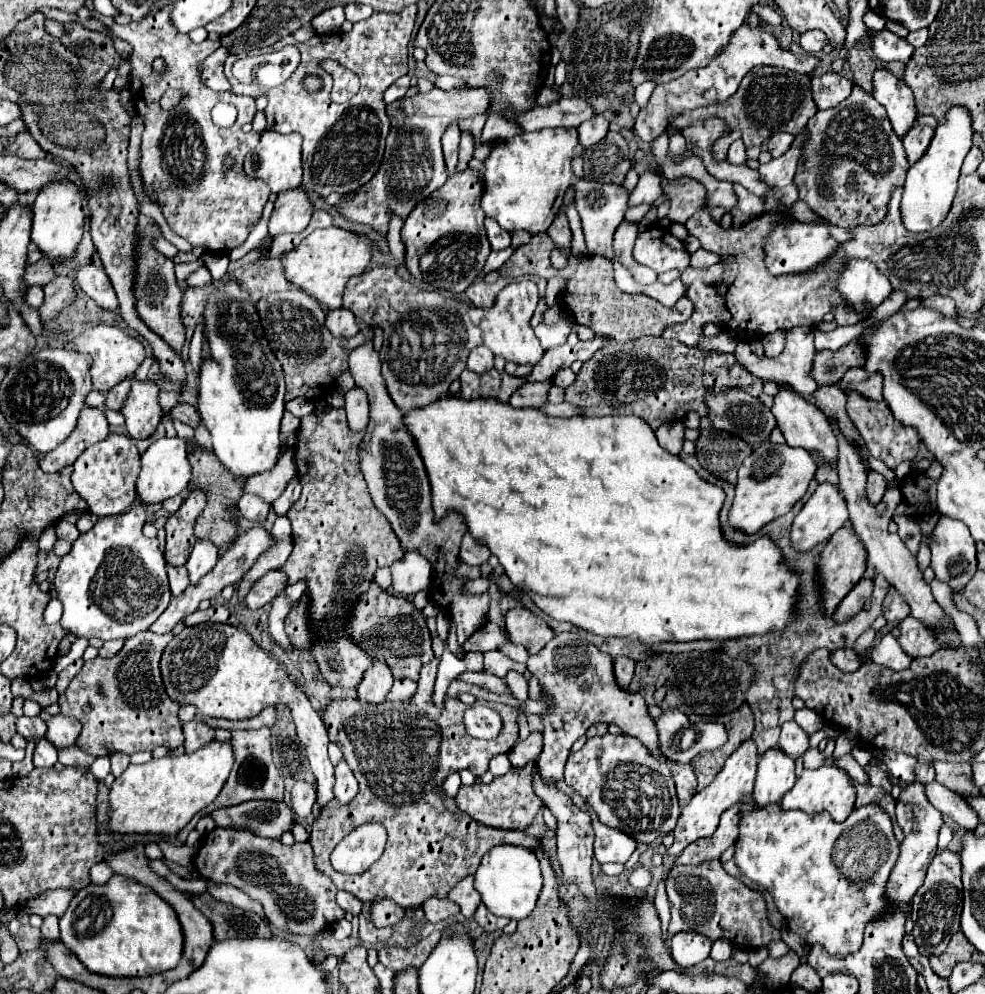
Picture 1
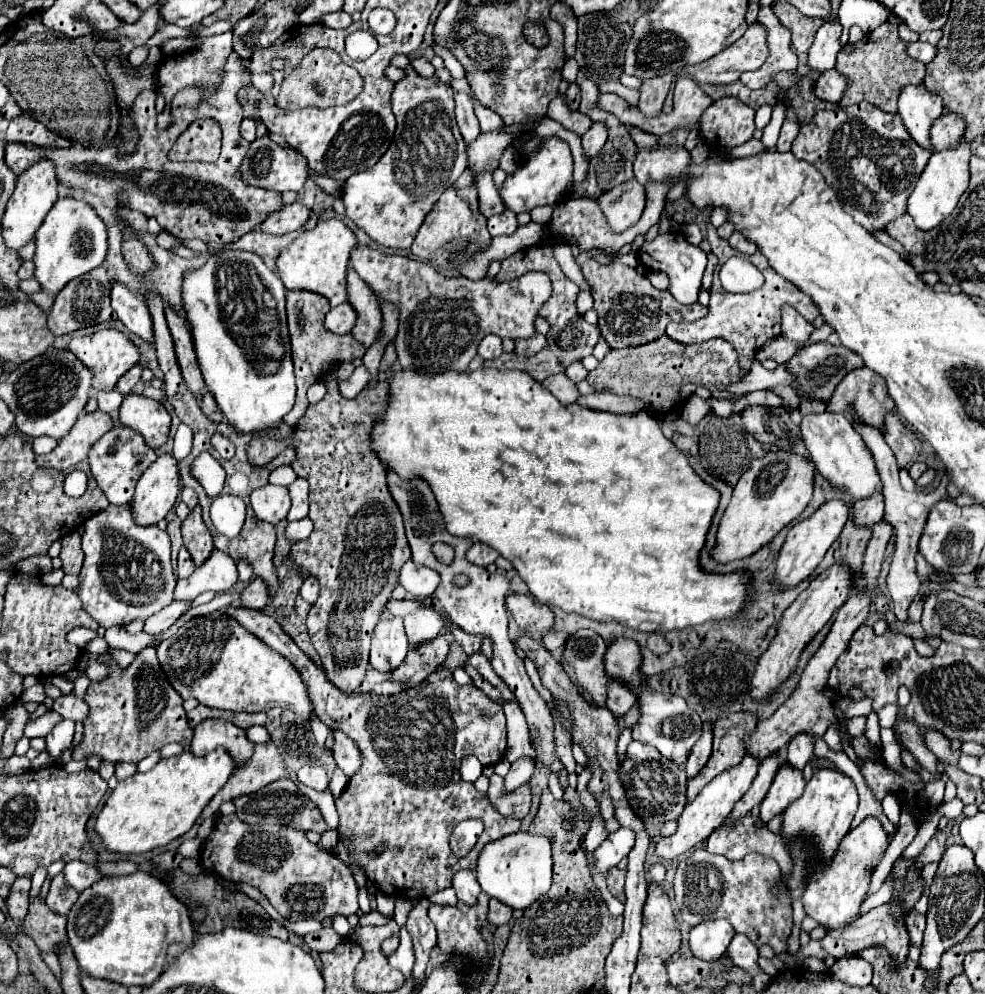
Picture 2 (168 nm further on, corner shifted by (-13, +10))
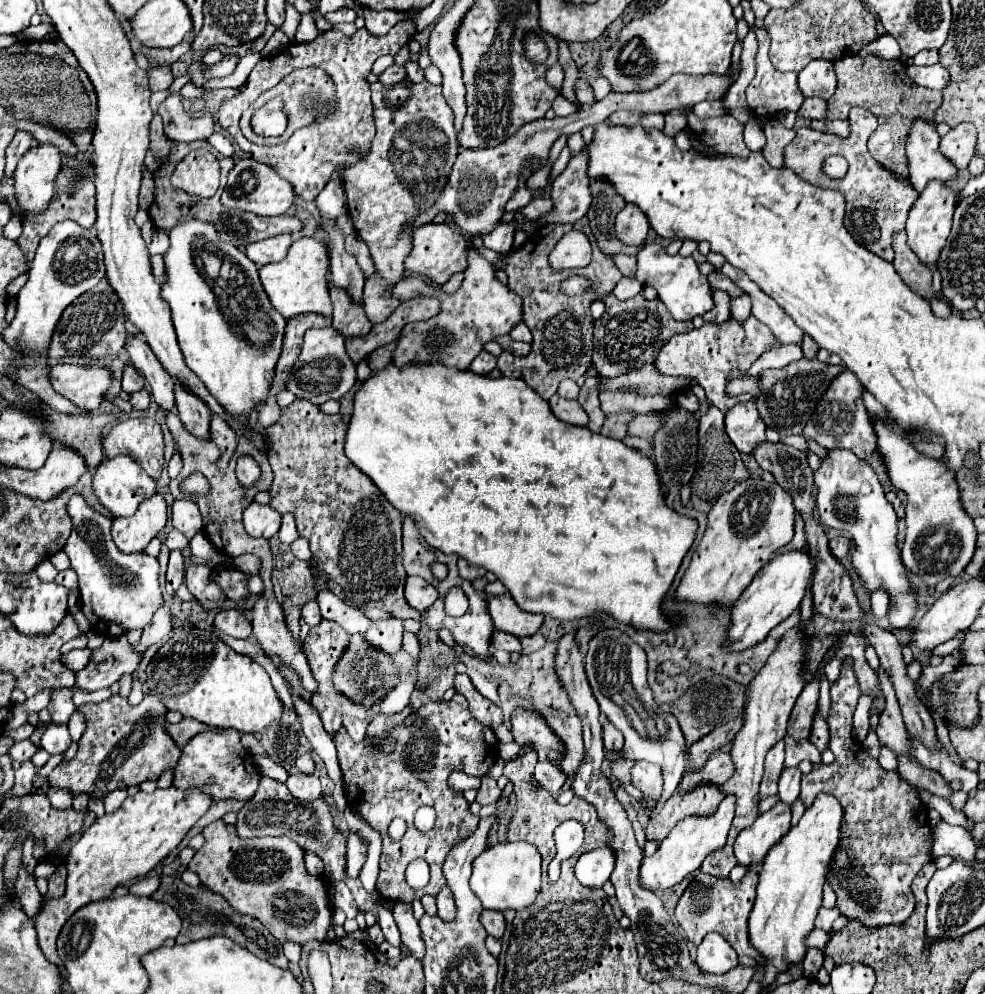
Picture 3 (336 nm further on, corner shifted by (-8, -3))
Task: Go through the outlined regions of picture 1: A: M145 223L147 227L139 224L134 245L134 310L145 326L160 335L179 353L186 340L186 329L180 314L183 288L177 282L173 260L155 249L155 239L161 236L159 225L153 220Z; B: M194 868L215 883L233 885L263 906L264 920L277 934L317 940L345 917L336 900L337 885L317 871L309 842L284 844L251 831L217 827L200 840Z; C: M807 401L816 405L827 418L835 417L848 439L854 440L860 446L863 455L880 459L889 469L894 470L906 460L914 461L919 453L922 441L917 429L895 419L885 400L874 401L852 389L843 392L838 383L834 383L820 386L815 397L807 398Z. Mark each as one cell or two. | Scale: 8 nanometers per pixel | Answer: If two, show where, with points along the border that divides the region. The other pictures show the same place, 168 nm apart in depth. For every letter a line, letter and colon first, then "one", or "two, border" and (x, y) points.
A: one
B: one
C: two, border (846, 392), (845, 413), (860, 437), (866, 454)

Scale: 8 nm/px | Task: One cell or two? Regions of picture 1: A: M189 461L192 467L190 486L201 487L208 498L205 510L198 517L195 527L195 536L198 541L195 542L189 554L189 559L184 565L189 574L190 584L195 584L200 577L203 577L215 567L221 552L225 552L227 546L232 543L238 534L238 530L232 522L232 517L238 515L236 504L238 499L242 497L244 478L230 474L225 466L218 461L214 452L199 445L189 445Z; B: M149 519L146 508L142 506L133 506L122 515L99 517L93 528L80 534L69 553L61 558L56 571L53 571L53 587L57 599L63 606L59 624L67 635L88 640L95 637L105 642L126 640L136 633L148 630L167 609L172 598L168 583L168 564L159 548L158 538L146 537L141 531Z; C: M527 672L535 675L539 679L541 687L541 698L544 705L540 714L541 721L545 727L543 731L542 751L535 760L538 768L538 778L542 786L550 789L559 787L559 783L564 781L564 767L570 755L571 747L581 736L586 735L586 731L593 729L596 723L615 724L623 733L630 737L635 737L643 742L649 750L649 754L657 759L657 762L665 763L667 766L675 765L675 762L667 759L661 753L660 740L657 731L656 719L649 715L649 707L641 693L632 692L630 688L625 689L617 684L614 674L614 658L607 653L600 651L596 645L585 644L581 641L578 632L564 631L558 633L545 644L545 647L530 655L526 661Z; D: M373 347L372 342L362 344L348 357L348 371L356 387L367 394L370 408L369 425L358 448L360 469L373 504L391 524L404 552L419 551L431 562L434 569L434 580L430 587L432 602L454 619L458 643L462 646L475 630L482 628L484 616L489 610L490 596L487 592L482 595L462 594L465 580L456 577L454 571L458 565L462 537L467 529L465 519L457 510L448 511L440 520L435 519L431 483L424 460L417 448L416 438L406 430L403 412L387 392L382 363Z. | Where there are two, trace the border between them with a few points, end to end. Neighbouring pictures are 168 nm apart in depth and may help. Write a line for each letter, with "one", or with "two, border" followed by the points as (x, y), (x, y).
A: two, border (198, 538), (206, 536), (220, 553)
B: one
C: one
D: one

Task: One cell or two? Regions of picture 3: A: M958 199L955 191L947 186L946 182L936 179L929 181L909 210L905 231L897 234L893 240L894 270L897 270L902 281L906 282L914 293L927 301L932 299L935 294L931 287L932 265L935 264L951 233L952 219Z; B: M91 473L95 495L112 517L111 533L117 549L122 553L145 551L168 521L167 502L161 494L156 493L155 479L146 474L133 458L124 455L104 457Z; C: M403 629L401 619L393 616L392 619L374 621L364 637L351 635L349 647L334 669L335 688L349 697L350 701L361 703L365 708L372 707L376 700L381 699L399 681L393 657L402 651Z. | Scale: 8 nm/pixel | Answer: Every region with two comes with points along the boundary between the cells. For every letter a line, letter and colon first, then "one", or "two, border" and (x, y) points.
A: two, border (904, 231), (908, 247), (923, 263), (931, 267)
B: two, border (156, 493), (146, 497), (130, 515), (114, 517), (112, 519)
C: two, border (364, 637), (371, 646), (392, 658)

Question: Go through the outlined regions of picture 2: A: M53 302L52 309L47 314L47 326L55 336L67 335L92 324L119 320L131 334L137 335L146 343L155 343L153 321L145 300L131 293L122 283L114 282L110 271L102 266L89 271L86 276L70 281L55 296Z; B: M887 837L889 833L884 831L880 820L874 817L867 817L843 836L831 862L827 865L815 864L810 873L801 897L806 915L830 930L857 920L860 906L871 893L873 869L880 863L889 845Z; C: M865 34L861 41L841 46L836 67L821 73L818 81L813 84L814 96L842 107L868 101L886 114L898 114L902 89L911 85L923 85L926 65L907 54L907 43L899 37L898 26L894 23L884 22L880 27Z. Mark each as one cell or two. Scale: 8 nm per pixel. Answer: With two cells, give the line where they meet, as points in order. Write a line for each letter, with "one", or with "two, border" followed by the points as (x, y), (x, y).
A: two, border (113, 281), (110, 289), (110, 305), (117, 319)
B: one
C: two, border (834, 68), (846, 81), (845, 89), (838, 103)

